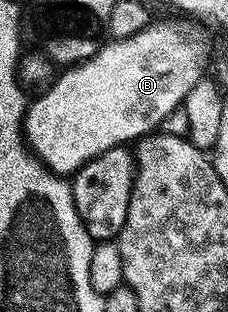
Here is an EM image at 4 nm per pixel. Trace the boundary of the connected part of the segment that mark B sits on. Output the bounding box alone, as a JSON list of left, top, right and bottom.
[23,21,211,177]

